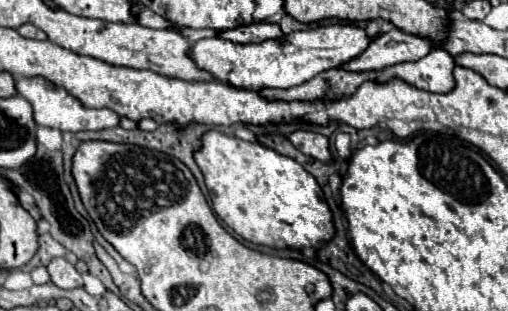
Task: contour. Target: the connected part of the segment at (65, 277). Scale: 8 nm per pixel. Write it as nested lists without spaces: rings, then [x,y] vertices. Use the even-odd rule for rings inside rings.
[[[60,257],[52,259],[50,265],[46,265],[46,269],[48,269],[50,279],[56,287],[62,287],[62,289],[82,287],[82,275],[66,259],[60,259]]]

